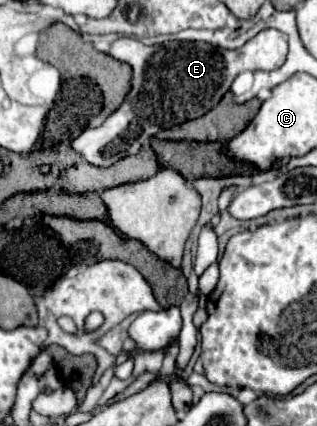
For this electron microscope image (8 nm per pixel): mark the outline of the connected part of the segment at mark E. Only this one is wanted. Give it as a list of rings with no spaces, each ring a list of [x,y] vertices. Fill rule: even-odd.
[[[264,29],[238,49],[222,49],[200,41],[168,41],[162,45],[144,45],[138,39],[122,37],[108,51],[114,59],[132,65],[132,89],[124,103],[98,129],[82,131],[72,147],[86,161],[110,167],[116,161],[138,153],[144,139],[162,129],[170,129],[190,119],[198,119],[218,105],[230,89],[234,77],[242,71],[274,71],[284,65],[288,45],[286,37],[276,29]]]

